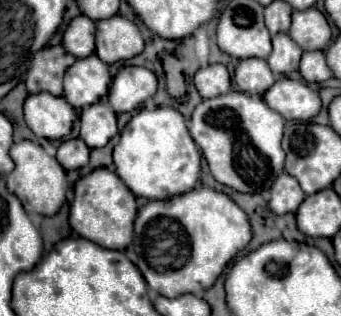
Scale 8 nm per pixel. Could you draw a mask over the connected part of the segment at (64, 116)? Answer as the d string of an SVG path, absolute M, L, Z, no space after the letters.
M49 92L31 94L25 100L25 122L39 138L59 140L67 136L75 118L77 114L65 98L57 98Z

